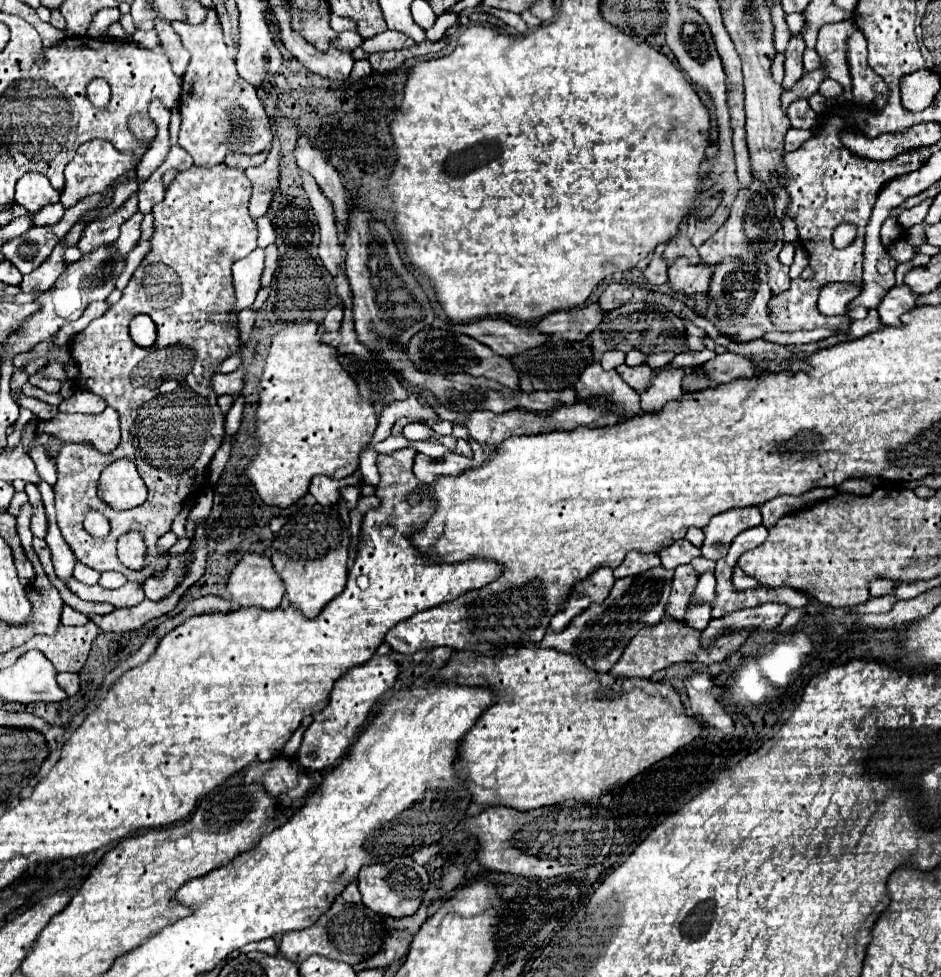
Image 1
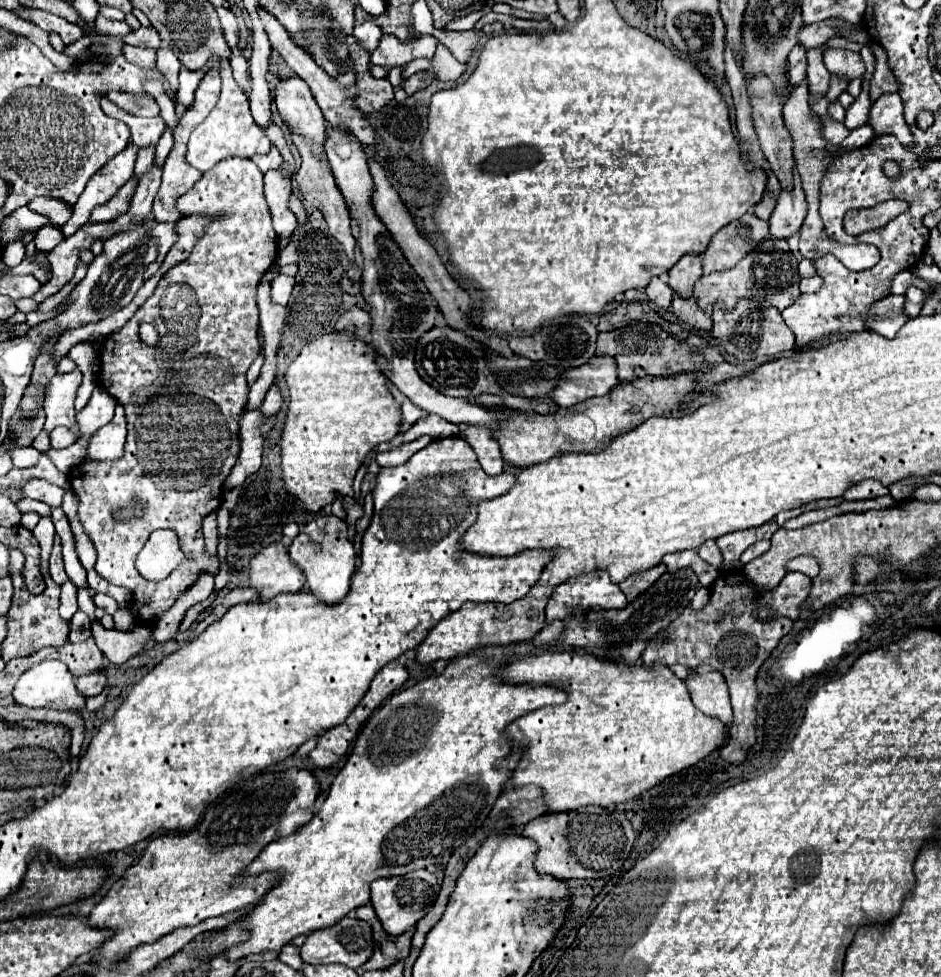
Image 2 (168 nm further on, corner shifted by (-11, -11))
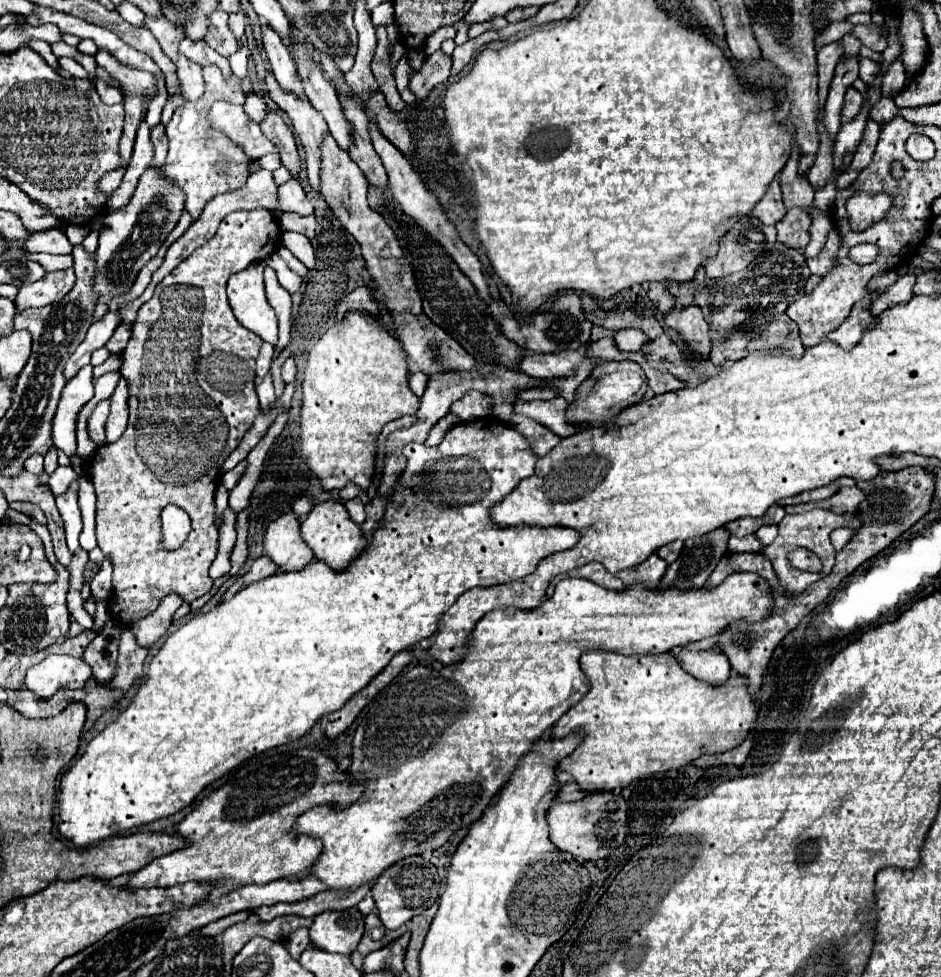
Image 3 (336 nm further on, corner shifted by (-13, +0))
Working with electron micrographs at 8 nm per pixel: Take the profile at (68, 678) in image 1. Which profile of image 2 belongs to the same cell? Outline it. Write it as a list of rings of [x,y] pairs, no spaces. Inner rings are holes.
[[[103,670],[93,672],[93,674],[85,674],[85,676],[77,678],[77,690],[83,692],[85,698],[97,696],[105,686],[107,686],[107,676],[105,676]]]

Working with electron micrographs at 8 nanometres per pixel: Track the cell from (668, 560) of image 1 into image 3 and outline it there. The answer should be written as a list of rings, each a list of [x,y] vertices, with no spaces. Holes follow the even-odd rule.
[[[673,541],[673,543],[665,545],[665,547],[661,547],[661,549],[657,551],[657,555],[659,555],[661,559],[665,559],[667,563],[673,563],[673,561],[679,557],[681,549],[683,549],[683,541]]]

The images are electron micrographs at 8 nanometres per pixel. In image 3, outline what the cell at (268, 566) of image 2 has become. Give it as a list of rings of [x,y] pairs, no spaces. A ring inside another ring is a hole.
[[[285,513],[269,525],[263,539],[263,553],[283,573],[303,569],[313,561],[313,553],[301,541],[299,519],[293,513]]]

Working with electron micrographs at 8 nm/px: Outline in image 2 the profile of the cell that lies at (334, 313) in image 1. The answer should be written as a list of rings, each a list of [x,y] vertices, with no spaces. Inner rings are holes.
[[[353,306],[351,310],[347,310],[339,320],[337,320],[337,330],[341,332],[341,330],[345,330],[347,326],[353,326],[353,330],[355,330],[355,334],[359,336],[359,338],[365,338],[369,332],[371,332],[371,316],[365,312],[365,310],[361,310],[359,306]]]

